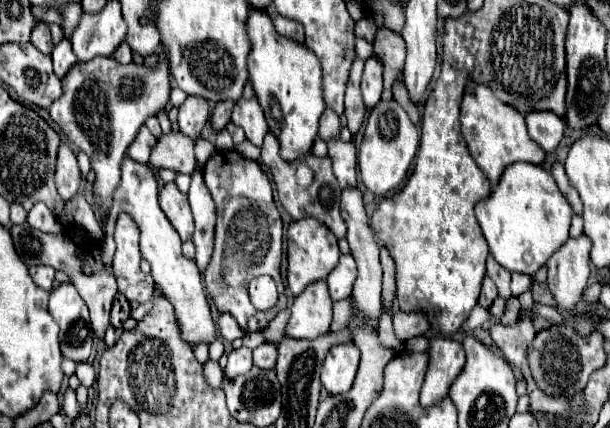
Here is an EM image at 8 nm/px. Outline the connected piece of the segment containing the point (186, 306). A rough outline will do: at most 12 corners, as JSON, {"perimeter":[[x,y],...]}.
{"perimeter":[[128,156],[108,212],[102,262],[111,264],[122,212],[176,308],[182,338],[214,342],[200,270],[158,202],[156,174]]}

